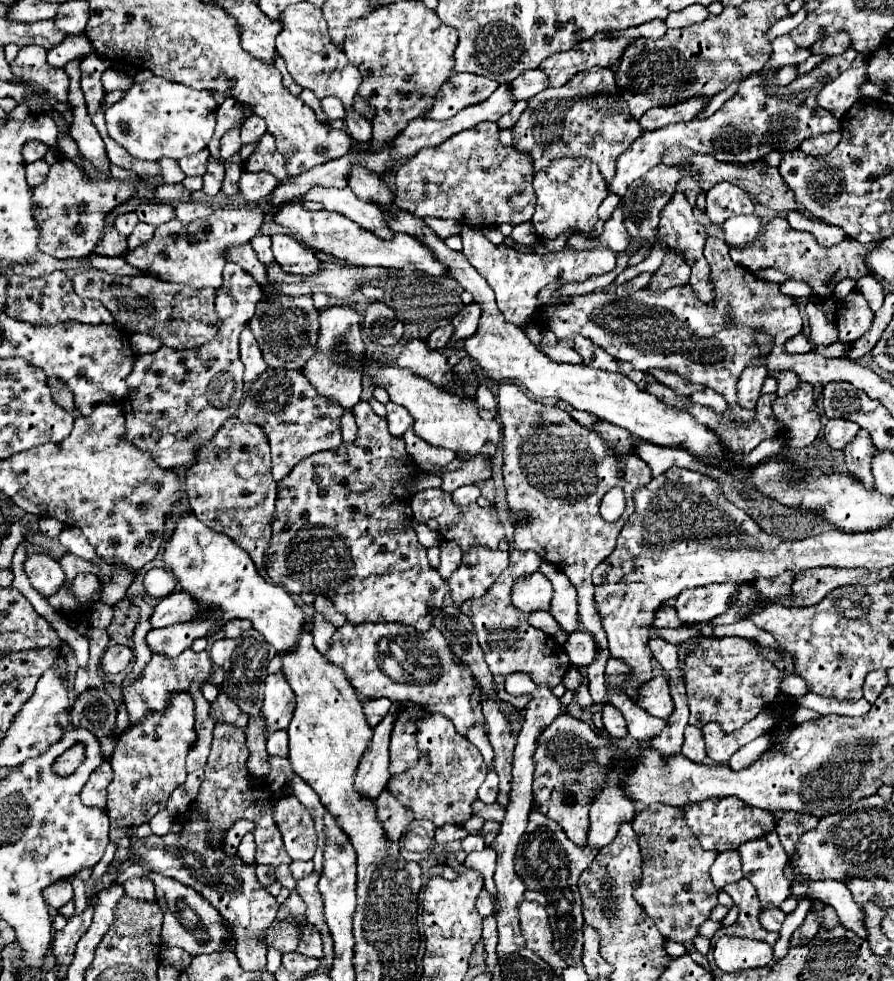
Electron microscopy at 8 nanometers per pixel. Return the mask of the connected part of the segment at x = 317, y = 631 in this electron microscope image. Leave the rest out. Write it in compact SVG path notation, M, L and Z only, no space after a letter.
M315 614L315 624L313 624L311 632L315 638L315 648L321 654L325 654L325 650L329 650L329 642L331 642L331 636L335 632L335 626L331 626L321 614Z

